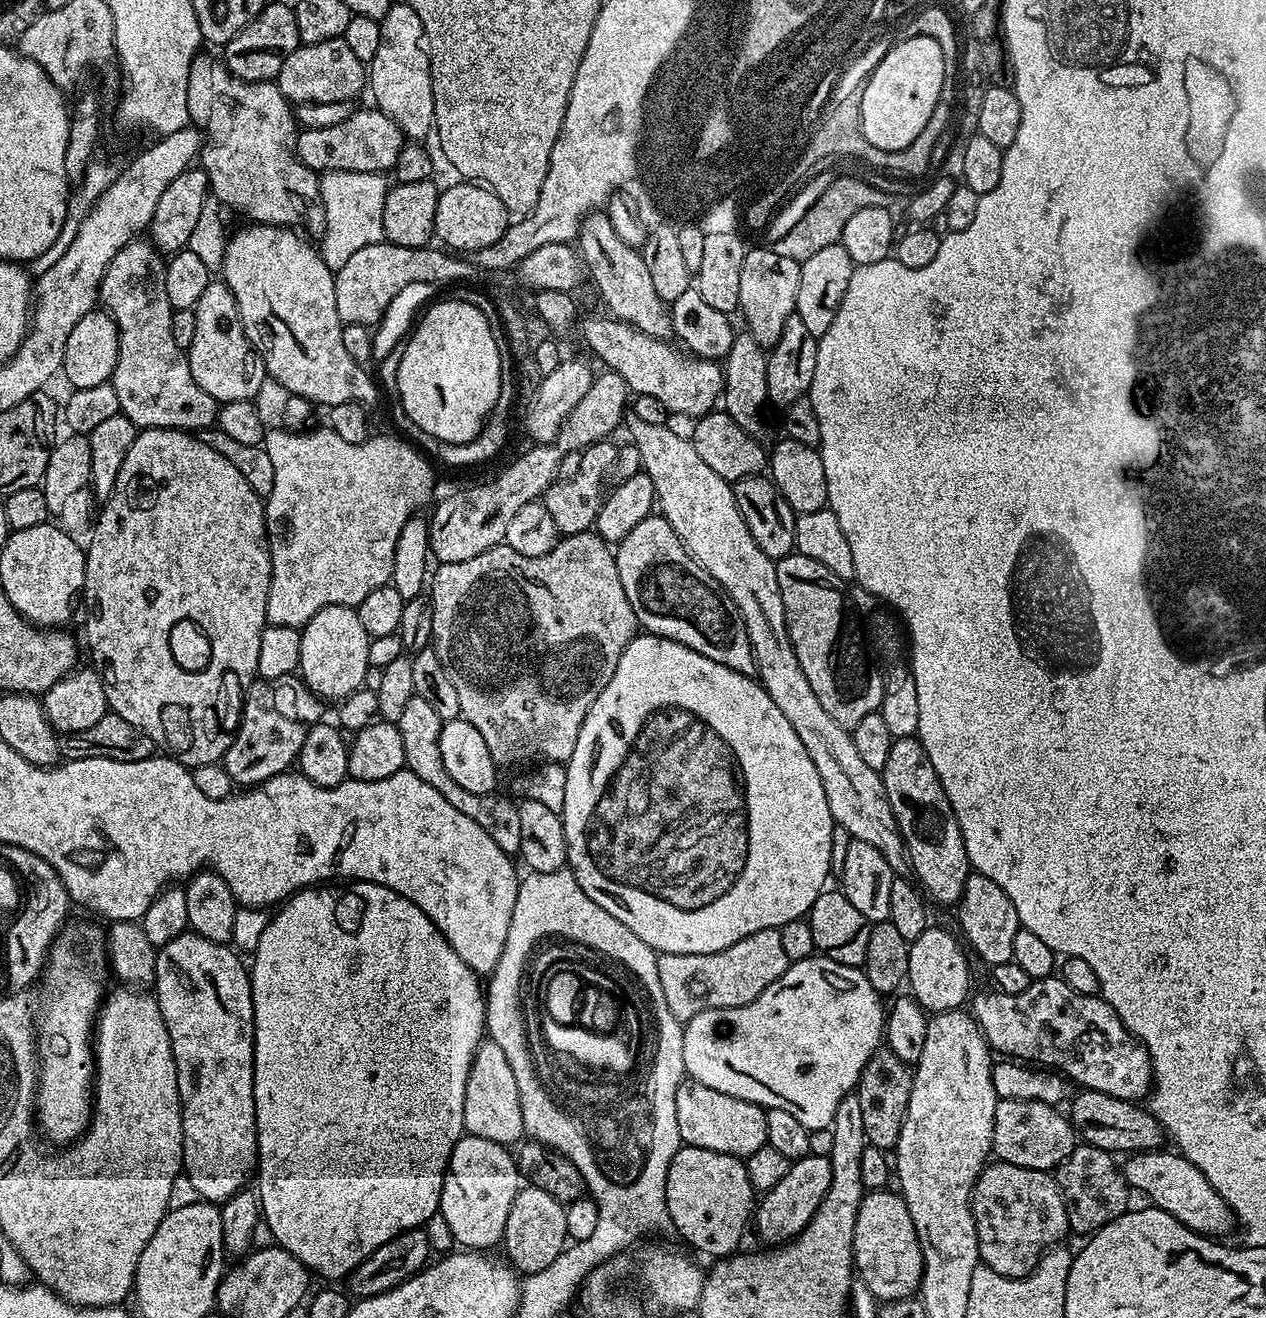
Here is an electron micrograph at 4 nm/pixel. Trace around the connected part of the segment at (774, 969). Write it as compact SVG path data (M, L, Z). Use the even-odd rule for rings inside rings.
M779 928L758 930L758 934L750 934L742 938L742 942L734 942L734 946L726 946L726 950L714 954L661 952L656 958L658 982L662 982L666 1006L670 1006L670 1014L681 1022L687 1022L702 1010L733 1008L754 1002L770 982L782 978L789 963Z

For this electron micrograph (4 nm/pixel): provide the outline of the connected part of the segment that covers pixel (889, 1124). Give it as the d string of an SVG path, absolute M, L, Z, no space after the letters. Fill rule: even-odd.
M878 1050L866 1062L860 1081L855 1086L854 1095L862 1106L864 1139L871 1147L881 1150L895 1149L910 1102L912 1073L913 1069L889 1050Z

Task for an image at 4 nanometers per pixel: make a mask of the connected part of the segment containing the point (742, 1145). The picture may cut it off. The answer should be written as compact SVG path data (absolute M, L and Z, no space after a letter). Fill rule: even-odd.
M684 1079L674 1094L674 1114L678 1114L678 1134L687 1147L714 1150L747 1158L754 1150L762 1150L766 1138L766 1111L759 1104L751 1104L730 1094L721 1094L702 1086L697 1080Z

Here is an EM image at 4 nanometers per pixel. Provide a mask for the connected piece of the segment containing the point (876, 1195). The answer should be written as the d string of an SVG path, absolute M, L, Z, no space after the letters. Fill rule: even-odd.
M872 1190L865 1195L858 1206L858 1222L854 1222L852 1259L855 1271L865 1280L877 1301L917 1295L924 1263L918 1234L903 1196L892 1190Z

